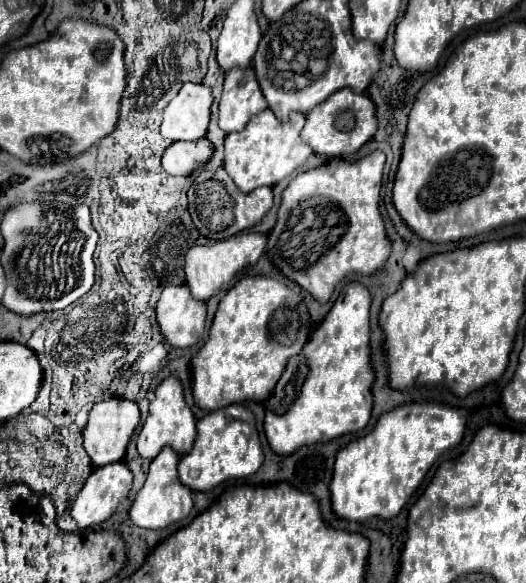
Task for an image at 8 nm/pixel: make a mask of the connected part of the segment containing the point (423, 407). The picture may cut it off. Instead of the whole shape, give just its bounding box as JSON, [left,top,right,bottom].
[330,403,464,521]

